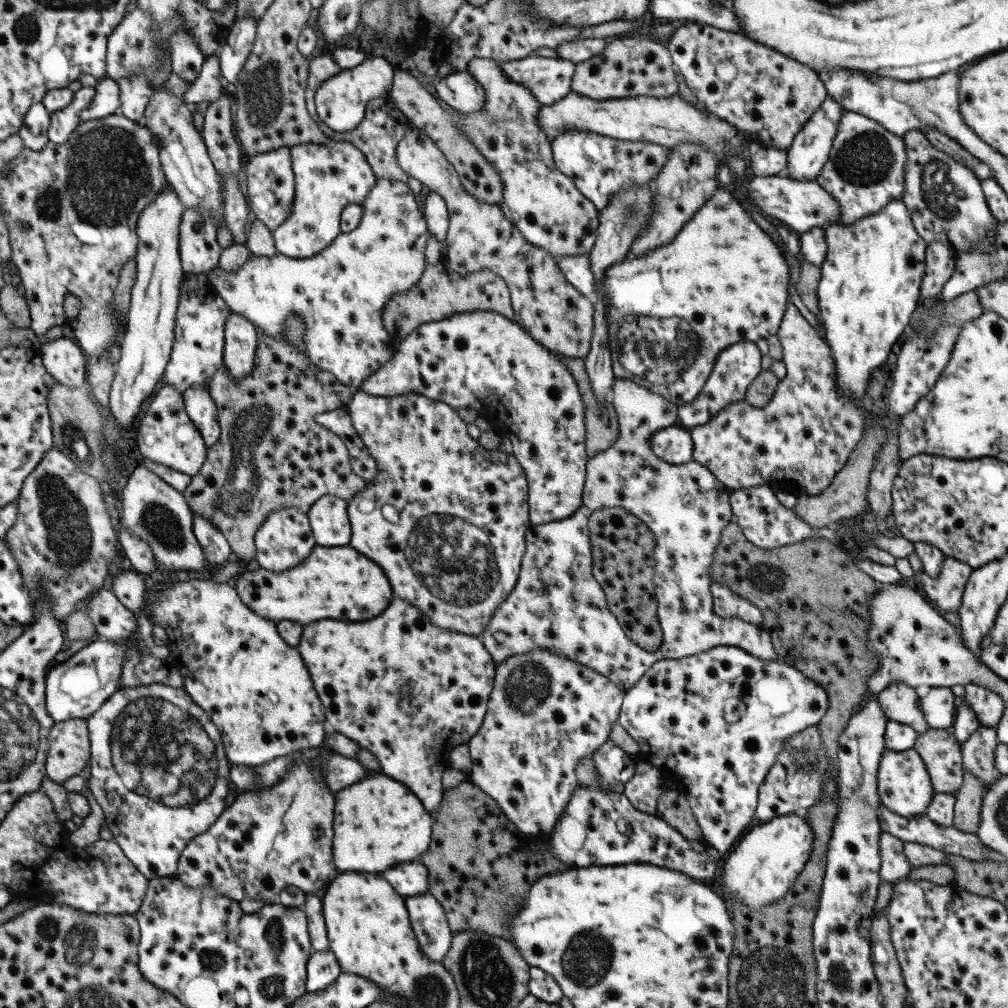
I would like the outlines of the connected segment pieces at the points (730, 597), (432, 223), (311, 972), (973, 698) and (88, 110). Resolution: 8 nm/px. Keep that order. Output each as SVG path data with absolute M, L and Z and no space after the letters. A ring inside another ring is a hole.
M717 581L711 582L709 592L715 615L723 618L737 617L747 623L761 626L762 614L757 607L751 605L747 599L735 595L727 585Z
M426 190L420 199L420 203L429 234L438 243L443 242L448 228L448 212L443 198L439 194L435 194L435 192Z
M329 949L314 951L306 964L305 991L316 991L331 985L342 971Z
M973 683L963 685L963 696L958 701L971 708L981 726L991 726L993 729L1003 714L1003 708L1006 707L997 693Z
M112 78L98 79L91 102L79 112L79 120L95 120L117 113L119 108L119 87Z

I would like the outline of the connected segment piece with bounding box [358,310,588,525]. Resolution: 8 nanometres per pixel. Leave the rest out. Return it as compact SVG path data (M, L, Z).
M473 310L464 313L455 313L447 318L420 324L409 332L402 342L392 346L391 359L387 360L374 374L371 374L358 389L369 396L402 396L403 394L419 394L432 400L441 401L451 408L471 408L478 416L485 418L487 423L499 431L501 438L508 438L513 442L512 455L516 458L525 474L527 482L528 517L531 525L538 525L552 520L559 520L571 515L582 504L582 488L585 478L587 453L585 452L585 432L583 418L583 402L580 398L578 385L562 363L559 354L543 347L539 341L532 339L515 321L493 311Z

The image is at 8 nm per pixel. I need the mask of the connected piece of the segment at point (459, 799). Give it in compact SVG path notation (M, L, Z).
M470 781L462 782L453 786L453 788L445 789L441 802L436 808L435 818L432 824L431 832L431 843L429 844L427 851L421 854L416 862L422 863L428 873L428 884L427 890L431 896L435 897L441 909L444 911L445 920L447 921L447 926L449 926L452 933L463 932L463 930L479 930L479 932L485 932L491 936L501 938L503 940L511 942L511 934L509 934L509 918L512 916L518 906L522 906L522 900L525 899L529 892L529 887L534 884L539 878L546 876L547 874L565 872L567 865L563 865L558 862L550 854L550 842L546 839L546 836L540 834L536 835L526 835L525 833L519 833L517 828L505 819L503 811L498 807L498 804L485 792L483 792L478 786L473 785Z

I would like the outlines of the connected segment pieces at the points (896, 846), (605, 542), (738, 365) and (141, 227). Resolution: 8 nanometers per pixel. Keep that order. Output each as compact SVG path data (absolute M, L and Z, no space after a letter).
M881 831L878 840L880 855L878 878L880 883L893 883L899 879L904 879L912 870L910 862L902 850L904 842L885 831Z
M621 507L597 509L588 516L588 539L591 545L593 578L603 591L607 610L616 618L627 639L647 652L661 644L662 633L655 616L655 594L652 584L655 538L651 530Z
M747 342L729 345L719 352L714 360L714 368L701 388L700 394L692 402L677 406L677 425L687 430L702 426L710 420L711 416L715 416L727 406L744 401L747 388L761 373L761 357L757 346Z
M165 182L155 199L141 211L137 219L137 250L135 251L135 281L130 292L125 328L120 339L120 358L114 368L114 378L108 393L108 409L122 430L133 428L141 403L153 392L157 379L164 373L171 350L173 324L182 284L179 262L179 218L183 214L173 187Z

